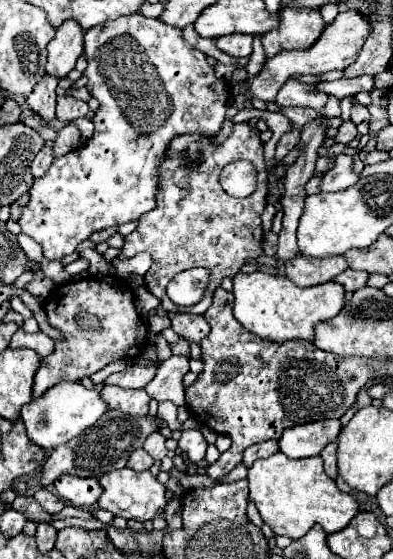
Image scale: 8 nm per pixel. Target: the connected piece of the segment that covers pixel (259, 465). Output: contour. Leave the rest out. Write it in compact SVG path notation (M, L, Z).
M284 453L258 459L248 469L248 483L250 483L250 501L256 503L260 517L266 525L272 527L276 535L286 535L290 539L304 537L314 523L322 525L322 529L330 535L344 529L354 515L358 513L358 499L350 493L342 493L336 487L336 481L324 473L322 457L306 457L306 459L288 459Z

